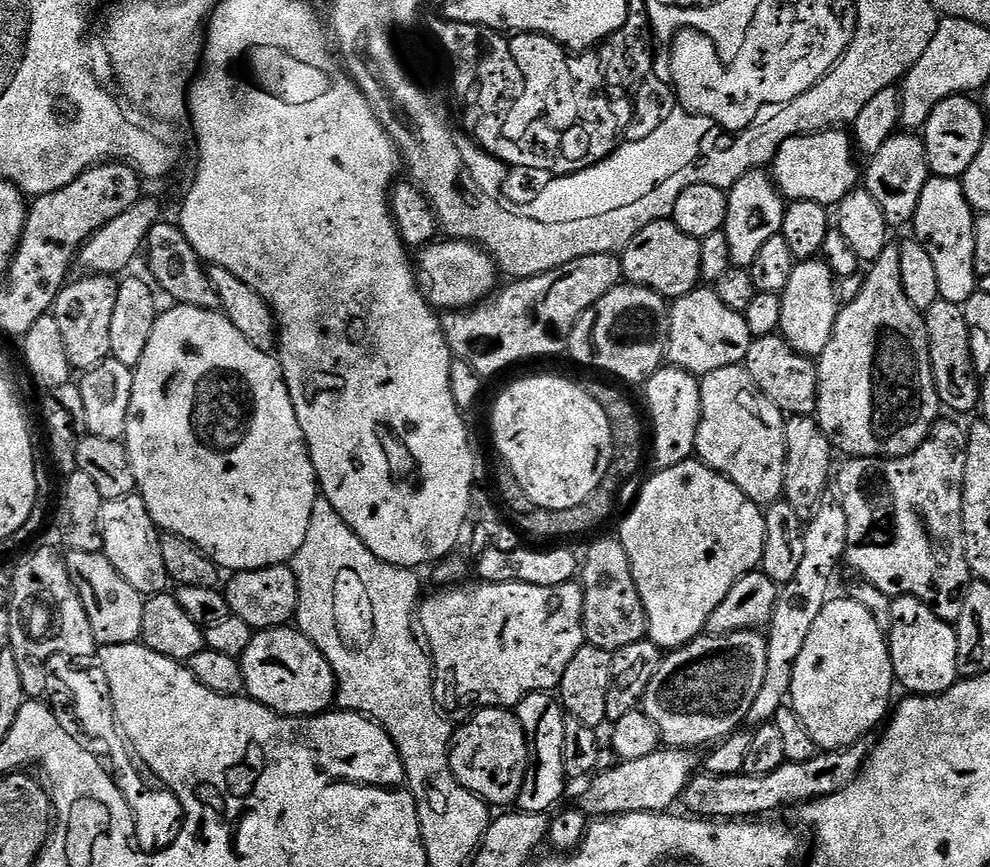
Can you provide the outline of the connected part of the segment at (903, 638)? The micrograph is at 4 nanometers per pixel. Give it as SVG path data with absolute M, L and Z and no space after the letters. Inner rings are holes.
M913 596L895 597L890 606L890 622L886 625L886 639L895 683L899 687L901 684L905 688L903 690L905 693L914 696L936 696L956 684L961 666L958 658L956 629L949 621L938 618L931 604L925 604L923 600Z

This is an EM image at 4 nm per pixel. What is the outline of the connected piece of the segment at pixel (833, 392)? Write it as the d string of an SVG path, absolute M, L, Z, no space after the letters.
M889 242L886 250L871 261L872 269L864 276L858 298L837 311L830 342L826 342L826 350L818 357L818 402L814 418L833 449L837 453L845 452L843 455L848 458L910 454L928 437L928 431L942 412L930 366L924 313L910 306L910 298L902 290L901 259L900 244Z

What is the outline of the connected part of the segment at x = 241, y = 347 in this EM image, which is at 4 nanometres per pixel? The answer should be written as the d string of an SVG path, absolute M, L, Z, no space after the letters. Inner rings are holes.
M176 304L169 312L161 311L157 315L150 342L146 342L146 354L142 354L142 362L138 362L132 373L130 410L126 414L122 443L130 454L136 492L146 502L146 510L150 510L150 518L154 518L156 527L198 545L221 569L228 571L229 568L232 574L262 570L279 564L287 565L298 554L298 546L302 546L306 530L310 530L310 510L314 510L314 502L318 499L316 471L308 453L306 438L302 434L302 426L298 426L298 414L294 414L294 402L288 393L279 359L271 352L258 350L258 346L251 344L223 311L211 312L198 306Z

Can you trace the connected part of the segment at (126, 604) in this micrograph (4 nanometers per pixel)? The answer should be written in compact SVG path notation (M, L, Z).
M103 551L69 552L64 561L70 574L70 582L74 582L74 590L78 590L78 598L82 598L82 606L86 610L86 618L90 618L90 630L94 630L97 645L118 646L119 644L135 644L142 634L142 610L145 597L140 595L114 566L105 558Z

